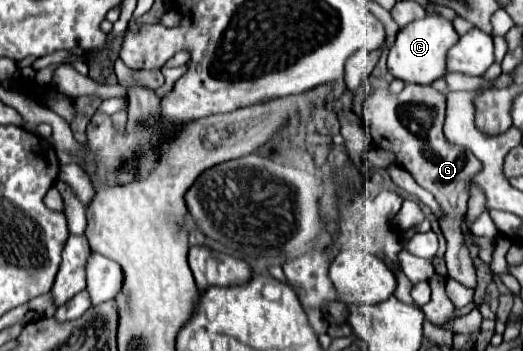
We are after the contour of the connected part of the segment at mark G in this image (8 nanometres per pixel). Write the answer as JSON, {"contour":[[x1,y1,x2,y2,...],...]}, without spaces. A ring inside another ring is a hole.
{"contour":[[405,84,399,94,389,92,389,88,375,88,365,104,363,104,363,126,369,128,373,144,377,148,391,150,397,156,401,168,405,168,419,186,429,190,435,200,441,204,445,212,445,220,441,222,443,236,447,238,447,276,461,282,467,288,475,288,475,268,469,256,465,238,461,234,461,216,467,212,469,200,469,182,477,170,481,170,481,162,477,158,455,144,449,144,443,136,443,120,445,120,445,96,431,86]]}

